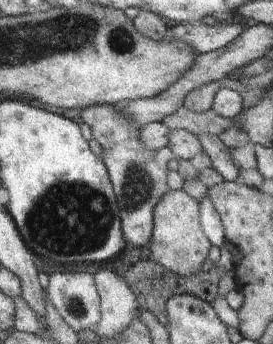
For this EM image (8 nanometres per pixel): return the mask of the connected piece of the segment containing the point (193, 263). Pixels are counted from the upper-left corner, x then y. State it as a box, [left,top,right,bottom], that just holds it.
[148,188,213,277]

